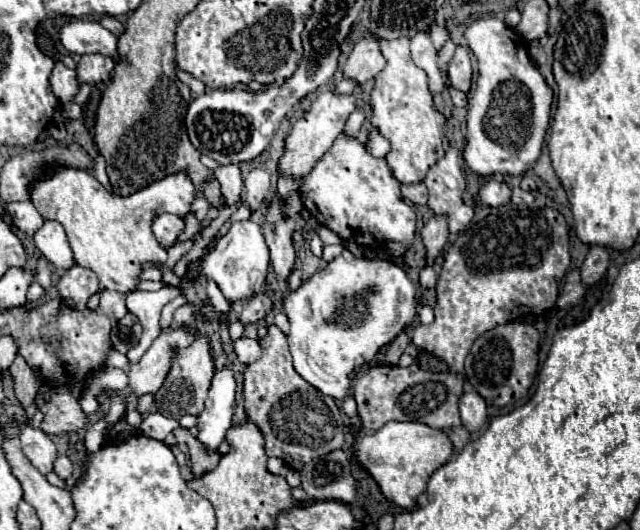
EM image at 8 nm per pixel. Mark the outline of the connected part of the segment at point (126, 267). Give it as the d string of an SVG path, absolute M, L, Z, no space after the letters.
M55 168L51 178L35 182L31 190L31 200L39 214L47 220L57 220L63 224L75 262L91 268L99 276L101 290L109 288L123 294L137 288L145 262L167 260L167 250L151 232L151 218L163 212L185 216L193 198L195 186L185 170L169 174L151 186L137 190L135 194L115 196L85 170Z

